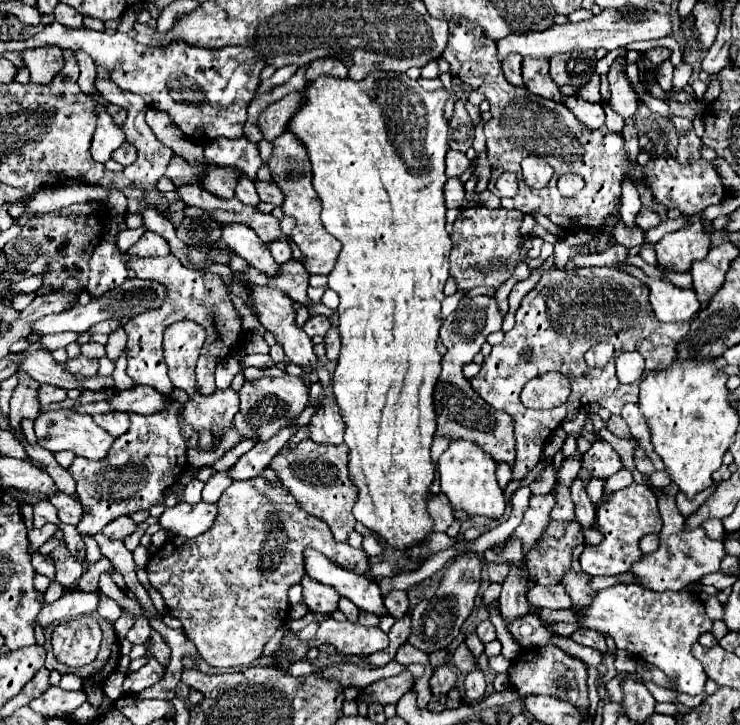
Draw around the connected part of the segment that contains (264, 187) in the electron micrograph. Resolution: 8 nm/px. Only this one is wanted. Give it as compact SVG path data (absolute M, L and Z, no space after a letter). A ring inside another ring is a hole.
M256 180L256 190L258 190L258 196L262 202L270 202L274 206L282 206L282 192L278 190L278 186L274 182L260 182Z

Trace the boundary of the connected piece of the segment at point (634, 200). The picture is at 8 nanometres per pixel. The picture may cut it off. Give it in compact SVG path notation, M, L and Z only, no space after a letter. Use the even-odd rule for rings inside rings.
M624 182L624 190L622 190L622 206L620 206L620 214L624 218L624 224L634 226L634 218L638 214L638 210L642 208L638 190L634 186L634 182Z

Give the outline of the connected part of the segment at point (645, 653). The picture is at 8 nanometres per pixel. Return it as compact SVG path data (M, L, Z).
M618 584L606 590L600 590L592 604L588 608L572 608L574 612L584 614L584 618L580 618L578 622L584 628L592 628L598 630L602 634L610 634L616 642L616 648L620 650L628 650L634 658L638 660L648 660L650 664L654 664L656 668L660 668L666 676L670 676L676 682L676 690L678 692L686 692L686 694L700 694L704 692L704 682L708 680L702 664L692 656L692 644L704 634L710 632L712 628L712 620L706 616L704 612L704 604L700 600L698 594L690 592L690 590L680 590L680 592L652 592L640 584Z

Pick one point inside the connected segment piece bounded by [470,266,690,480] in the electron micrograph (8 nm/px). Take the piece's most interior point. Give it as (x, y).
(568, 311)

